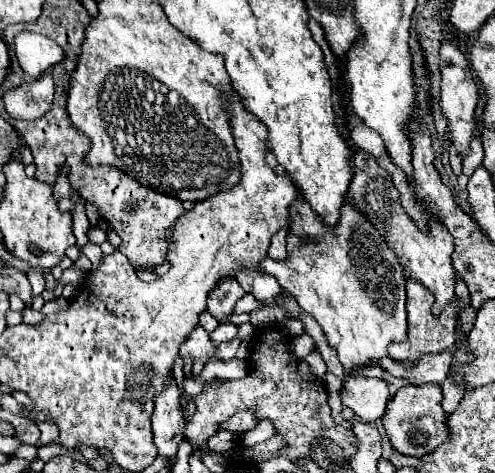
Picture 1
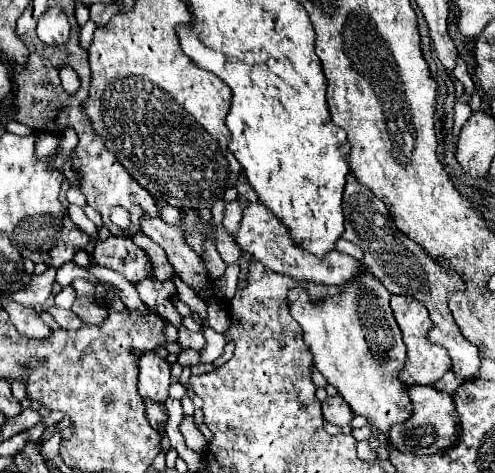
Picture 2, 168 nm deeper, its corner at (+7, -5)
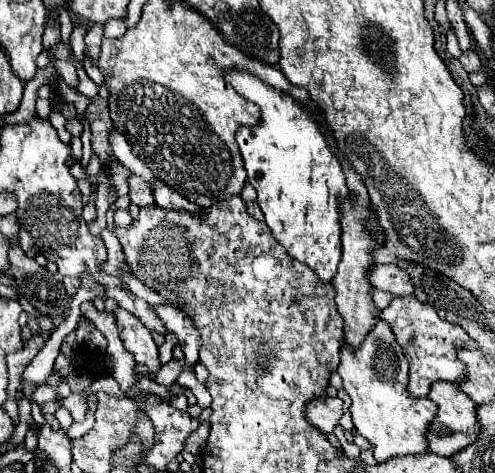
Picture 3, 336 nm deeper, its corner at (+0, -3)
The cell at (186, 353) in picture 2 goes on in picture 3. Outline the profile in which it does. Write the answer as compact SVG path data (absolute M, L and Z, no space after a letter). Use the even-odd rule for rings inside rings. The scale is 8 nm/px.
M171 359L159 369L159 385L173 385L177 375L183 371L185 359Z

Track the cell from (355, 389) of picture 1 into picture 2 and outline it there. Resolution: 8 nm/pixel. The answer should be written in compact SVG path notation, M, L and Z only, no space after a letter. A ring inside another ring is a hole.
M334 395L334 397L328 397L324 403L322 403L322 413L324 413L324 419L328 423L334 423L338 427L344 427L352 421L354 413L352 409L348 407L348 403L340 397L340 395Z

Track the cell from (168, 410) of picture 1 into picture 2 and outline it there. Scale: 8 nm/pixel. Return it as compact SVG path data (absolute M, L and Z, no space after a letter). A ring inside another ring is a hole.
M142 353L138 359L138 393L154 401L166 401L170 387L170 365L158 353Z

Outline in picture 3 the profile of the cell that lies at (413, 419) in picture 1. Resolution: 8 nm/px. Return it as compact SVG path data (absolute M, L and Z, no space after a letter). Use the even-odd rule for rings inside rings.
M443 381L433 383L427 397L437 405L437 415L427 427L429 451L443 457L451 457L455 451L461 451L463 447L471 445L477 439L477 433L479 433L479 423L475 415L477 405L467 395L463 395L453 383L443 383Z

